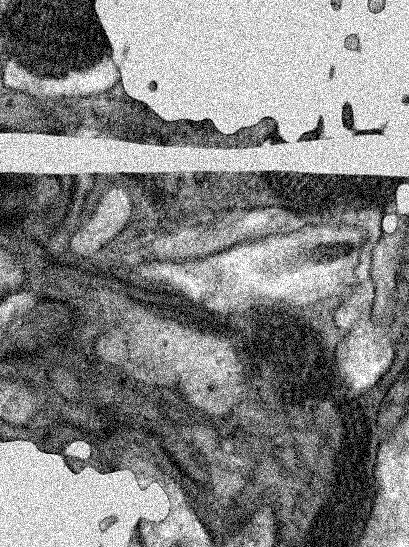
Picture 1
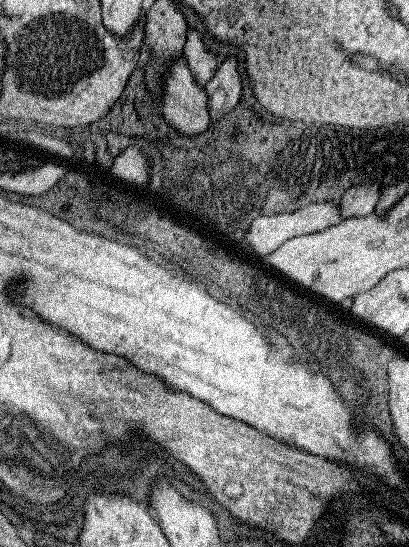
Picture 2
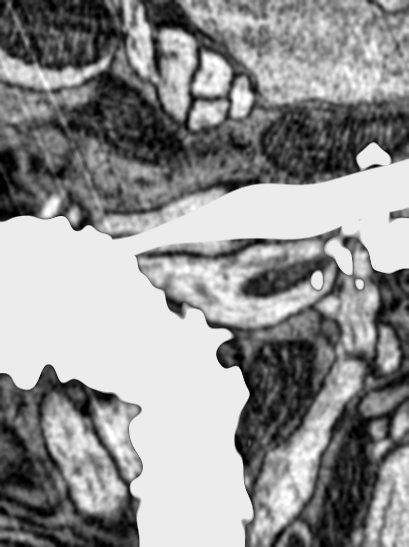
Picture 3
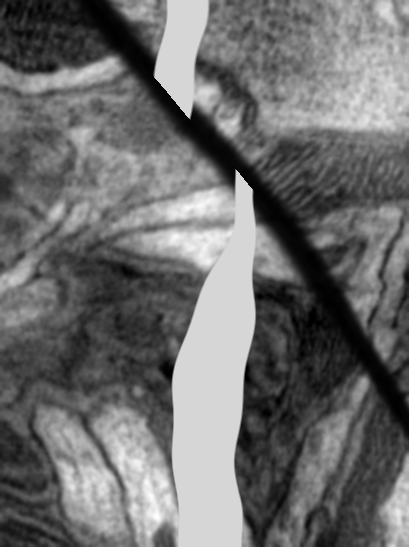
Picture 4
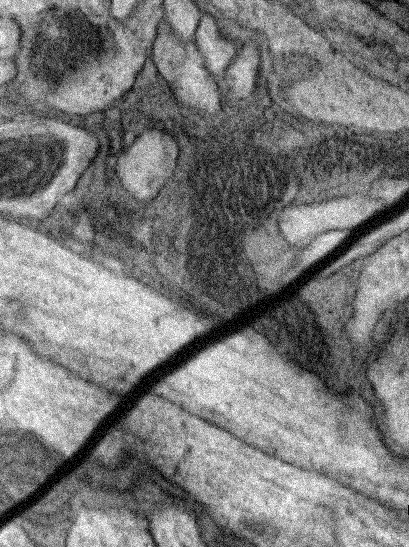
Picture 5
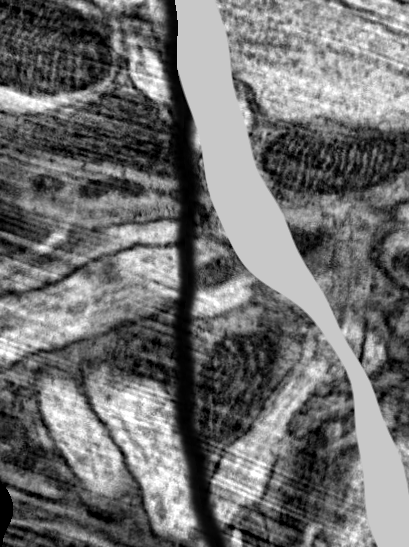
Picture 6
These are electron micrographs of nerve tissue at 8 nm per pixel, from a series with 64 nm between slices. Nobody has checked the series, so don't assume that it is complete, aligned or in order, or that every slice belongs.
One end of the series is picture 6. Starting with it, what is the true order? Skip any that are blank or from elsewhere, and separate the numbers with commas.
6, 3, 4, 1, 2, 5

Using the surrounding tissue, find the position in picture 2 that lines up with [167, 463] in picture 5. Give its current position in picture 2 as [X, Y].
[186, 468]

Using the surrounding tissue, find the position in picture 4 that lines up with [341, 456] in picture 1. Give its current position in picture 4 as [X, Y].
[373, 423]

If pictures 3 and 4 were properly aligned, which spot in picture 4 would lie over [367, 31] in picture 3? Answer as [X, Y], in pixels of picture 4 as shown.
[384, 65]

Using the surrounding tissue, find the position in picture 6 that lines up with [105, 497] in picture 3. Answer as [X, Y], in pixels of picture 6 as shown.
[114, 492]

